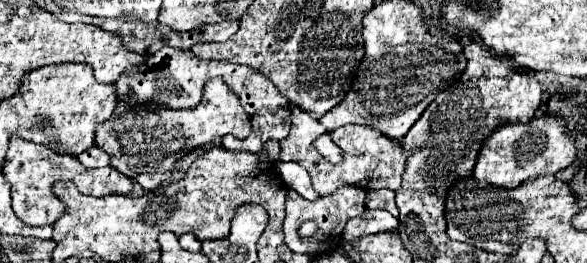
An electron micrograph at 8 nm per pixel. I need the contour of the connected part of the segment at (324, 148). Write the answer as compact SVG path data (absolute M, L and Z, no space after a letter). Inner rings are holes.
M329 132L319 136L317 142L313 142L313 146L319 150L319 154L323 154L327 160L331 160L331 136L329 136Z

